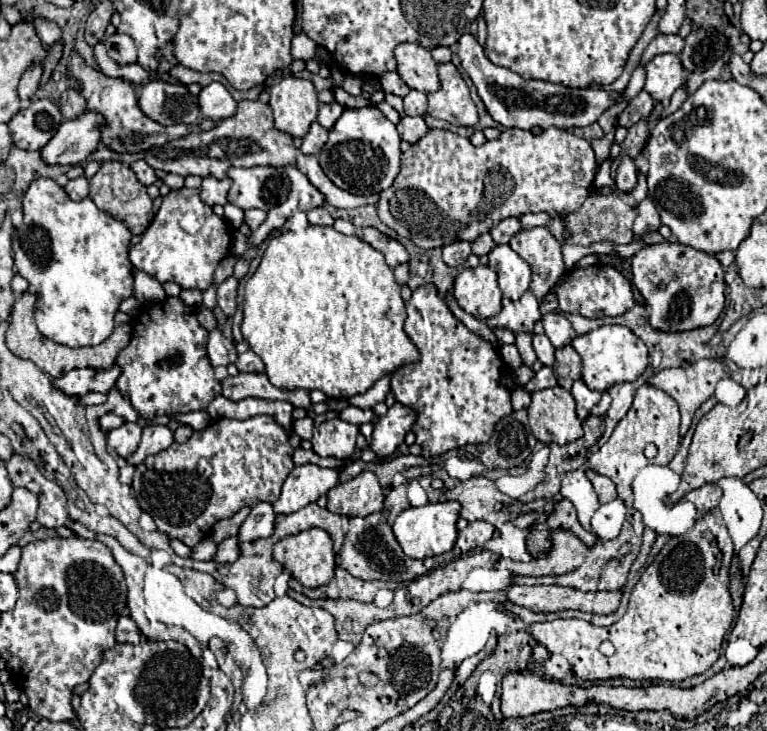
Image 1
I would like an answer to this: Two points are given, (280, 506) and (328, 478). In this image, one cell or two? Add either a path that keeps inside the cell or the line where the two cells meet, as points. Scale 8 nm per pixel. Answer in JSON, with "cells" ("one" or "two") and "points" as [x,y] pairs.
{"cells":"one","points":[[283,499],[299,489],[318,483]]}

